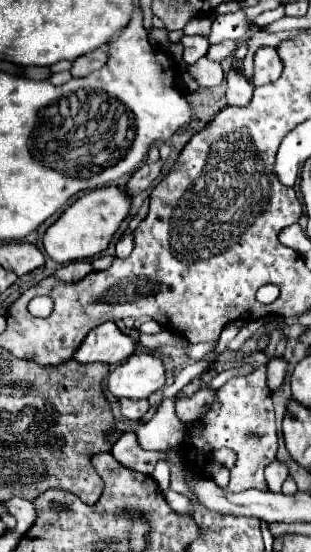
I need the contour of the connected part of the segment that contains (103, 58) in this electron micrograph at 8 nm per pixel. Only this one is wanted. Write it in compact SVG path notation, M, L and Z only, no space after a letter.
M96 49L94 53L86 53L74 61L72 75L74 77L86 77L92 71L102 69L106 65L106 61L108 61L108 51L104 51L104 49Z

